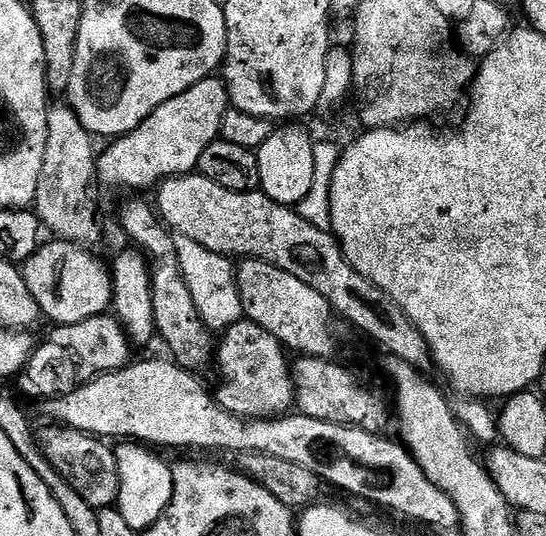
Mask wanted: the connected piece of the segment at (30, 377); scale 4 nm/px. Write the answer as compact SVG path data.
M105 312L78 324L56 326L53 334L35 351L31 351L26 365L19 371L20 390L28 398L61 398L94 380L99 374L109 374L129 365L133 357L133 343L120 319Z

